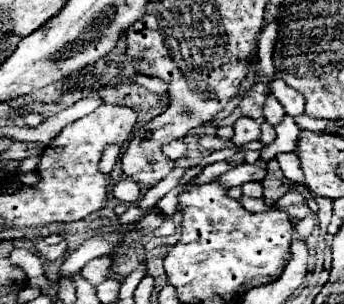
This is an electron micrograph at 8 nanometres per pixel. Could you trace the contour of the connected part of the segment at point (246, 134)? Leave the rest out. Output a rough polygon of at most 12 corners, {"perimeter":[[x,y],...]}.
{"perimeter":[[245,115],[235,121],[231,141],[245,145],[261,135],[259,123]]}

